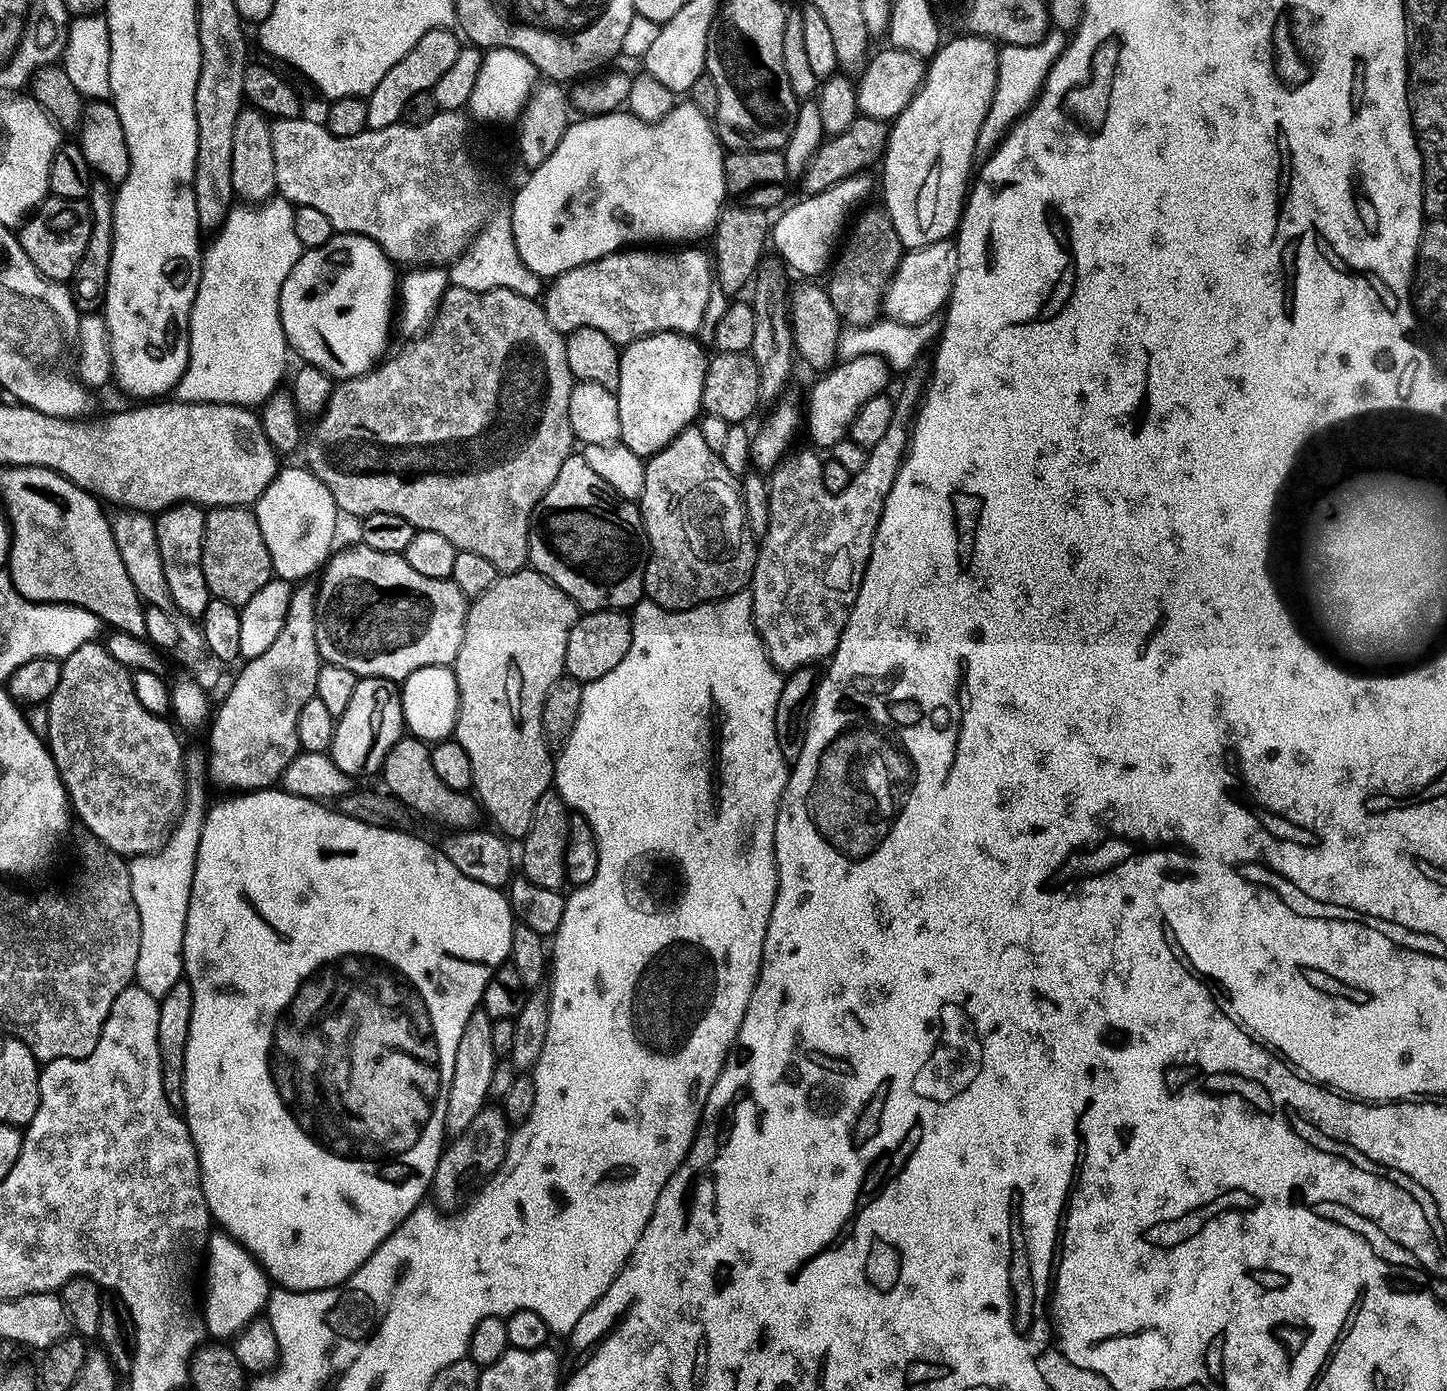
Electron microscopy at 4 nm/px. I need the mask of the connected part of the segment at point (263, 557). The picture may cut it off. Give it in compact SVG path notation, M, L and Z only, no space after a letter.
M251 507L213 508L204 517L202 570L206 586L213 597L235 606L243 606L274 579L270 550L262 538L262 530Z

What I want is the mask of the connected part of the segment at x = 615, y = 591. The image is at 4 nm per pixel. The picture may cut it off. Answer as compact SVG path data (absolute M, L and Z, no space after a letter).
M583 455L568 456L566 462L562 462L562 470L558 470L558 478L554 478L550 490L546 490L546 494L540 499L538 507L532 512L532 521L528 527L528 564L532 571L542 574L550 583L558 586L558 590L566 593L581 613L600 612L608 609L631 610L641 600L645 599L644 575L648 565L648 553L648 535L644 533L644 520L640 516L639 507L633 501L619 496L610 486L610 482L598 478L598 474L594 474L594 470L590 470L590 466L586 466Z

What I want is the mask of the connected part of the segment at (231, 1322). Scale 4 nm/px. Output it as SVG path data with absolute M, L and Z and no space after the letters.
M216 1230L206 1245L208 1293L202 1296L202 1319L207 1335L212 1338L232 1338L265 1311L270 1281L264 1269L240 1243L227 1232Z

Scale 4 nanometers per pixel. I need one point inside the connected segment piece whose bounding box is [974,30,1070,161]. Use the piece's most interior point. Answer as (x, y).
(1023, 71)

